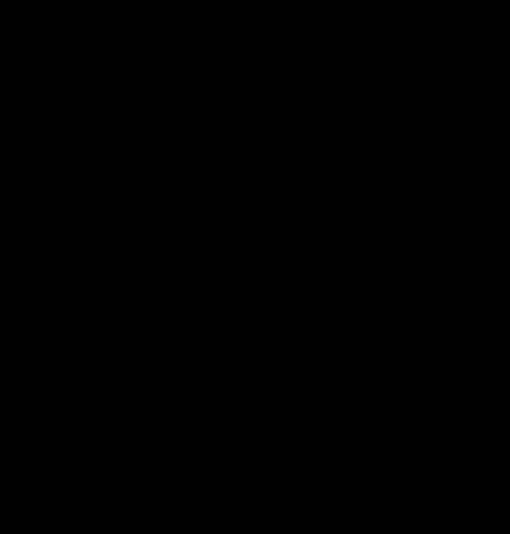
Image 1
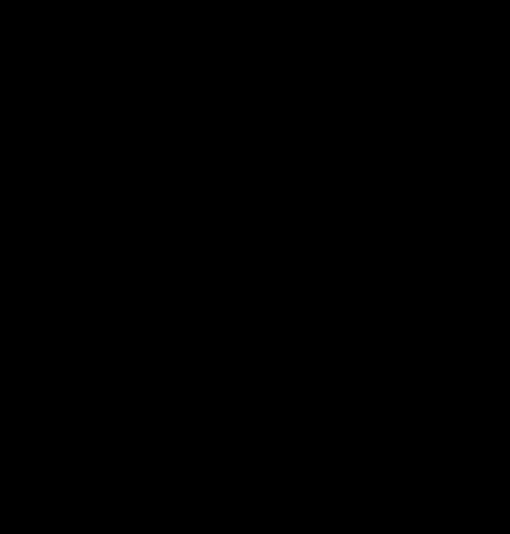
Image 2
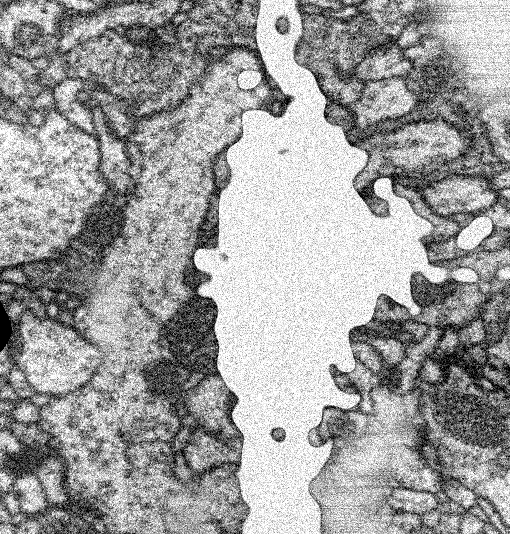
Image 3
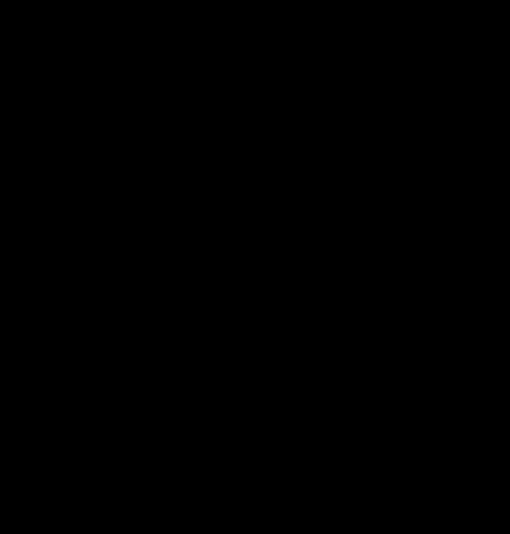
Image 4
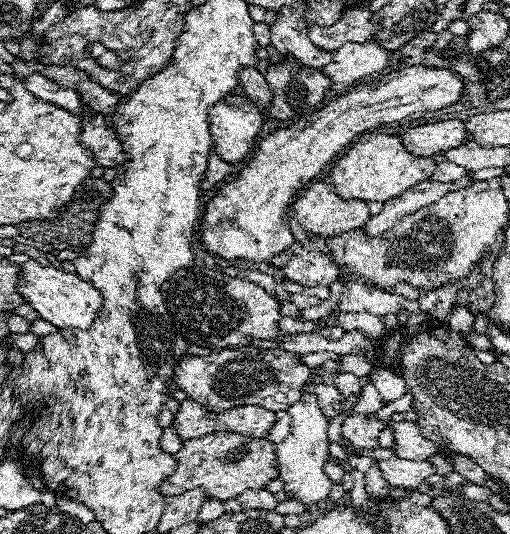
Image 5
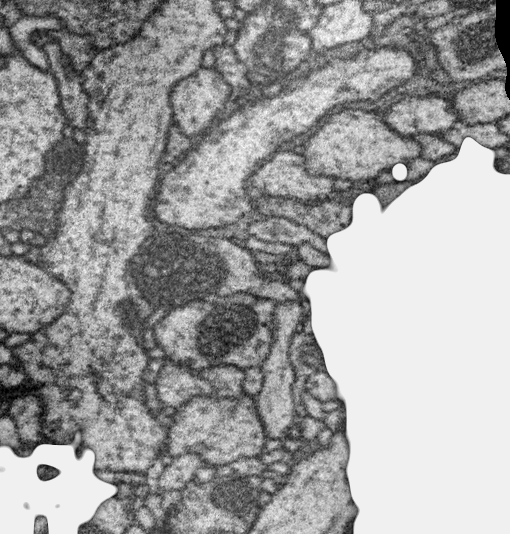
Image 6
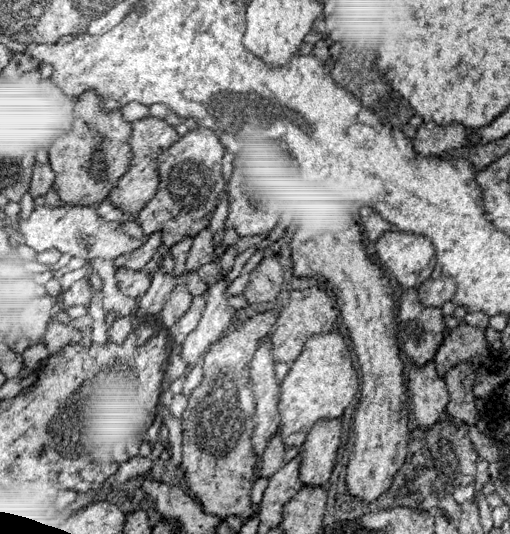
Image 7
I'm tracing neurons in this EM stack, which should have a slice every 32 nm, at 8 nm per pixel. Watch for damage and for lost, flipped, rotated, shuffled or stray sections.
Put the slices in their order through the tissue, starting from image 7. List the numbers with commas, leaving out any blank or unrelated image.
7, 5, 3, 6

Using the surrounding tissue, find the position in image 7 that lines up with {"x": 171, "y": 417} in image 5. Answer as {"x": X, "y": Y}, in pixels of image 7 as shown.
{"x": 161, "y": 117}

